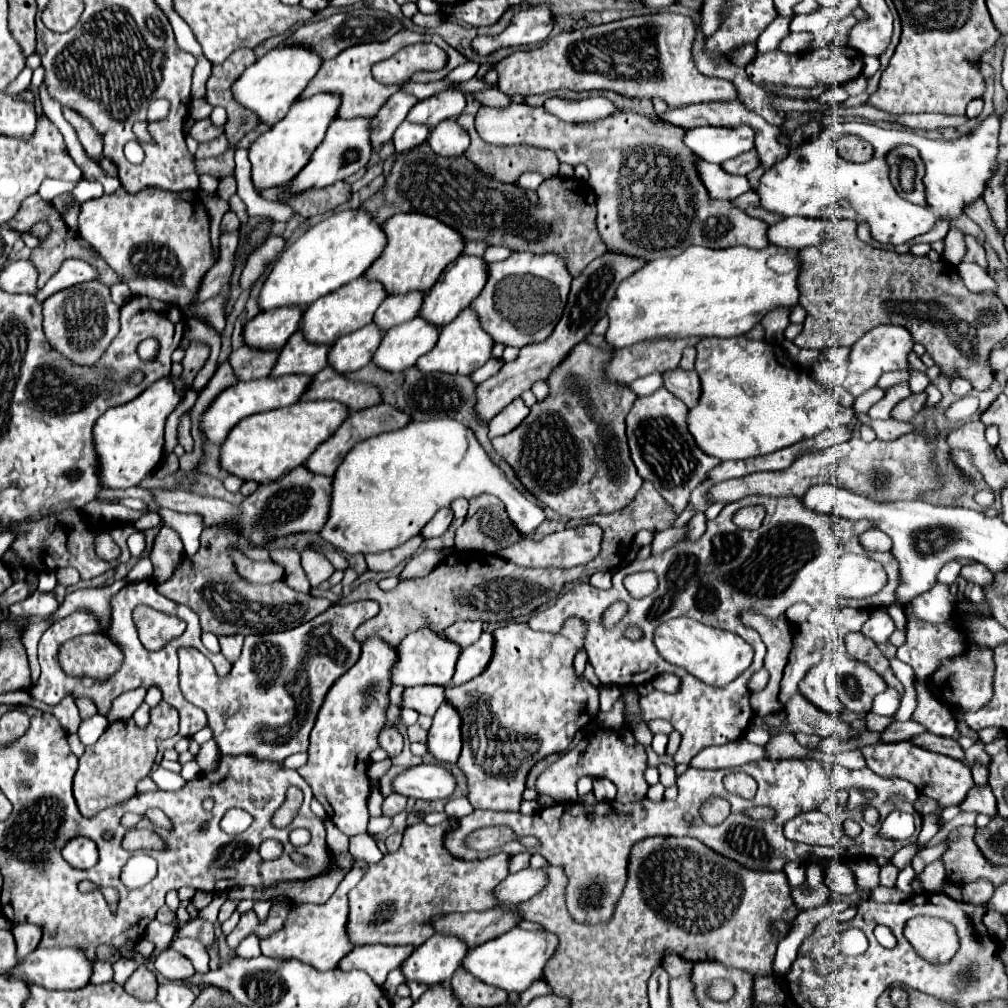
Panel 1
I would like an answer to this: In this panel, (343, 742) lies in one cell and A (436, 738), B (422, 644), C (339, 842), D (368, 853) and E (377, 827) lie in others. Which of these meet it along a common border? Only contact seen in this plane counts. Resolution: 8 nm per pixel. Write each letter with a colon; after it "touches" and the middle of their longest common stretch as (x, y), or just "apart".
A: apart
B: touches (393, 666)
C: touches (337, 827)
D: touches (358, 833)
E: touches (367, 825)

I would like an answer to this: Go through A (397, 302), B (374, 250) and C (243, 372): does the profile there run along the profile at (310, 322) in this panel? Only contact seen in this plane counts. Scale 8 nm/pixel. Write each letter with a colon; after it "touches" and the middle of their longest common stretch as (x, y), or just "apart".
A: touches (378, 307)
B: touches (333, 291)
C: apart

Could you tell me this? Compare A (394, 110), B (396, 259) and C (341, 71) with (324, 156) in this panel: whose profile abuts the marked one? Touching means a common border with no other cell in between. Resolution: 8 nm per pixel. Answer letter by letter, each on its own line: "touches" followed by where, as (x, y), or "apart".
A: touches (370, 134)
B: apart
C: touches (354, 117)

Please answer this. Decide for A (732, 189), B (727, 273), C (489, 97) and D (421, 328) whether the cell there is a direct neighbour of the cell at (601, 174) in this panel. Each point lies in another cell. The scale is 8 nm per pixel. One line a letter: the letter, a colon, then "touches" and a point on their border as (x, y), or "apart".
A: touches (707, 188)
B: touches (709, 247)
C: touches (496, 107)
D: apart

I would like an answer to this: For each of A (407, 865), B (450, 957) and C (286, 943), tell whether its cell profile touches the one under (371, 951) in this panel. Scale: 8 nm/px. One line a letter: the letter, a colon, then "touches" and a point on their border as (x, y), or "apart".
A: touches (386, 944)
B: touches (408, 957)
C: touches (345, 955)

